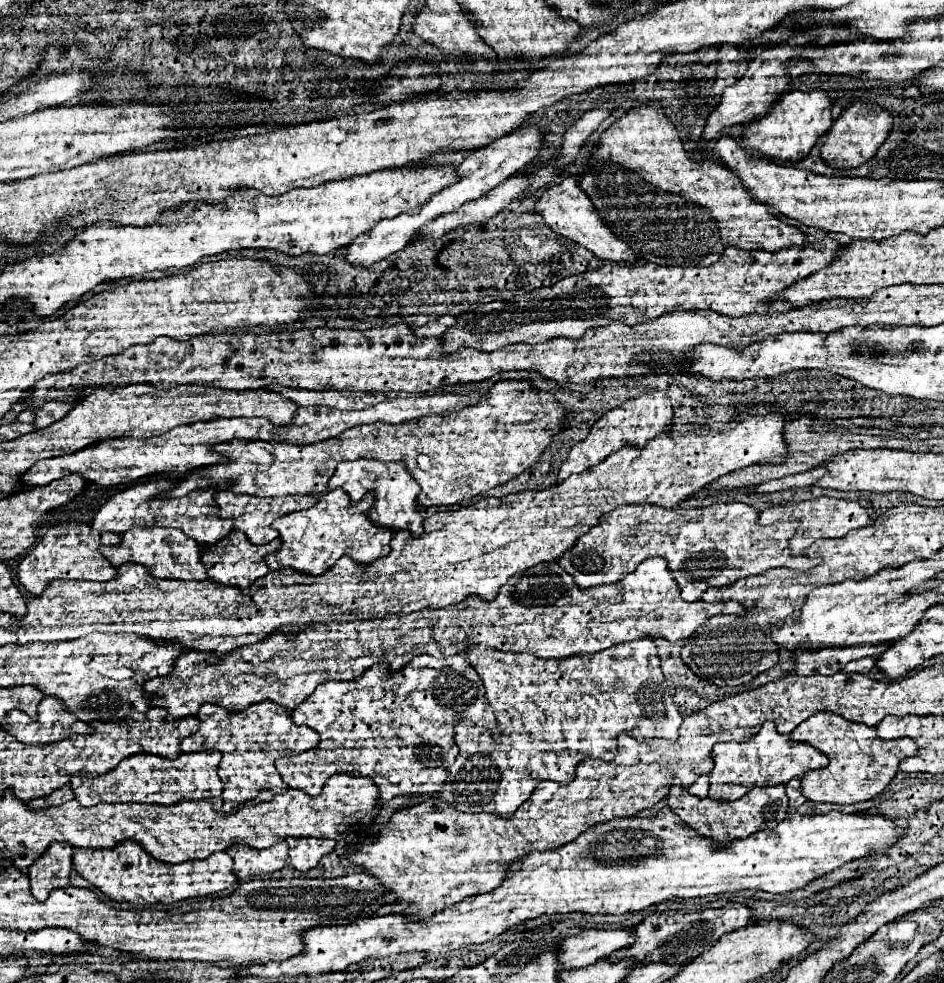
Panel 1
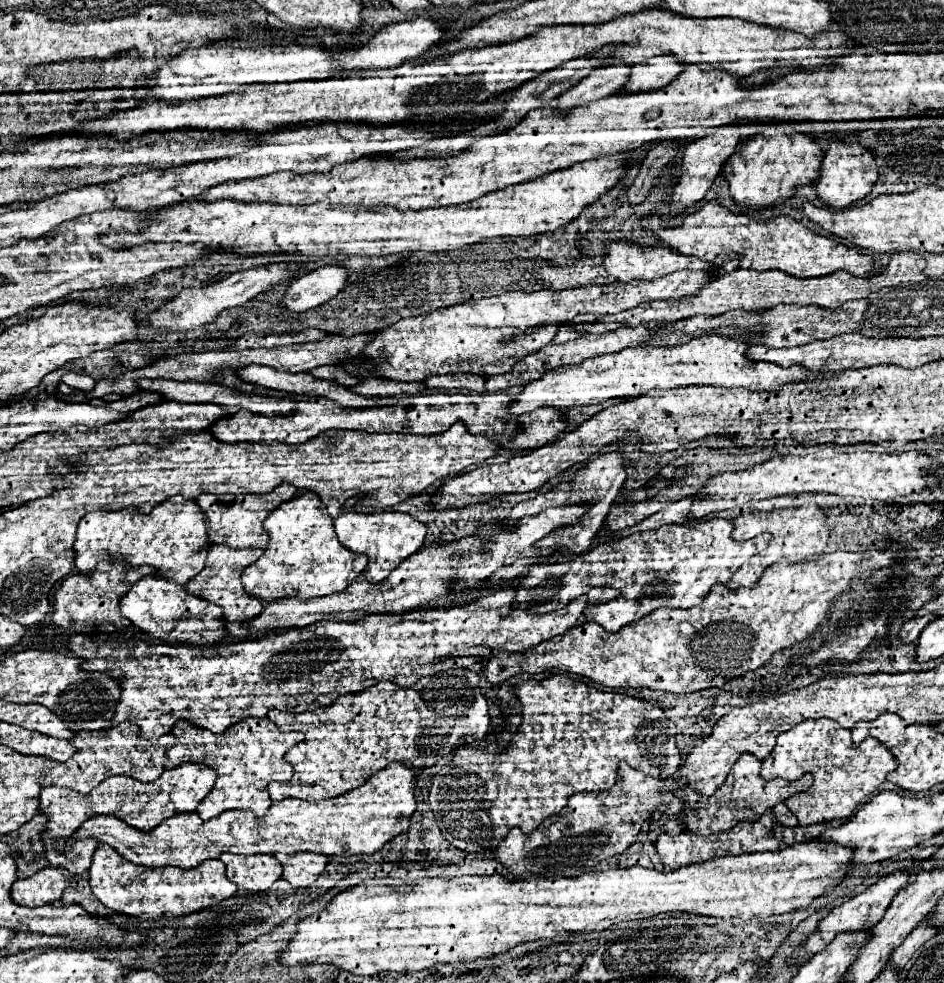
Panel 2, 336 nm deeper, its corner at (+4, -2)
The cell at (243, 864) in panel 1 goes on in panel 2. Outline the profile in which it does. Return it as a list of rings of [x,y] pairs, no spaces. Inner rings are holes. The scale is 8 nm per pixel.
[[[222,853],[220,861],[226,865],[228,879],[252,893],[270,889],[282,877],[282,865],[272,855]]]

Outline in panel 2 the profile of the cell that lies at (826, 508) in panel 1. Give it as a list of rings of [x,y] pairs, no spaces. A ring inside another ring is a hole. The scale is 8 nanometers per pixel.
[[[800,507],[800,509],[784,509],[784,511],[770,511],[770,513],[746,513],[732,519],[732,523],[734,523],[734,531],[732,531],[734,539],[748,539],[764,531],[768,531],[772,539],[770,539],[770,547],[764,549],[764,555],[756,555],[742,569],[736,571],[736,575],[728,581],[728,589],[754,587],[756,583],[754,575],[756,573],[760,575],[770,565],[798,563],[798,561],[804,561],[806,557],[810,559],[810,557],[822,555],[830,537],[830,527],[826,525],[826,517],[818,507]]]

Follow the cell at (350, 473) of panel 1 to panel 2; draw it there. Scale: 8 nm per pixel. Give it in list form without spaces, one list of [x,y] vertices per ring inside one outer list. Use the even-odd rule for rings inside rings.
[[[348,501],[344,505],[344,513],[334,521],[338,539],[344,547],[352,549],[354,553],[362,553],[368,557],[368,565],[362,571],[362,575],[370,583],[380,583],[386,579],[404,559],[408,559],[412,553],[416,553],[426,537],[426,525],[416,521],[408,513],[374,513],[374,515],[362,515],[356,513],[352,507],[354,501]]]

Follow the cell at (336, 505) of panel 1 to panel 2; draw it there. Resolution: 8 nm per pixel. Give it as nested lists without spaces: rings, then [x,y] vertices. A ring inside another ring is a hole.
[[[302,493],[282,503],[264,521],[268,547],[262,557],[244,569],[242,585],[250,597],[276,601],[284,597],[312,599],[344,591],[368,565],[366,555],[346,549],[334,533],[334,521],[316,493]]]

